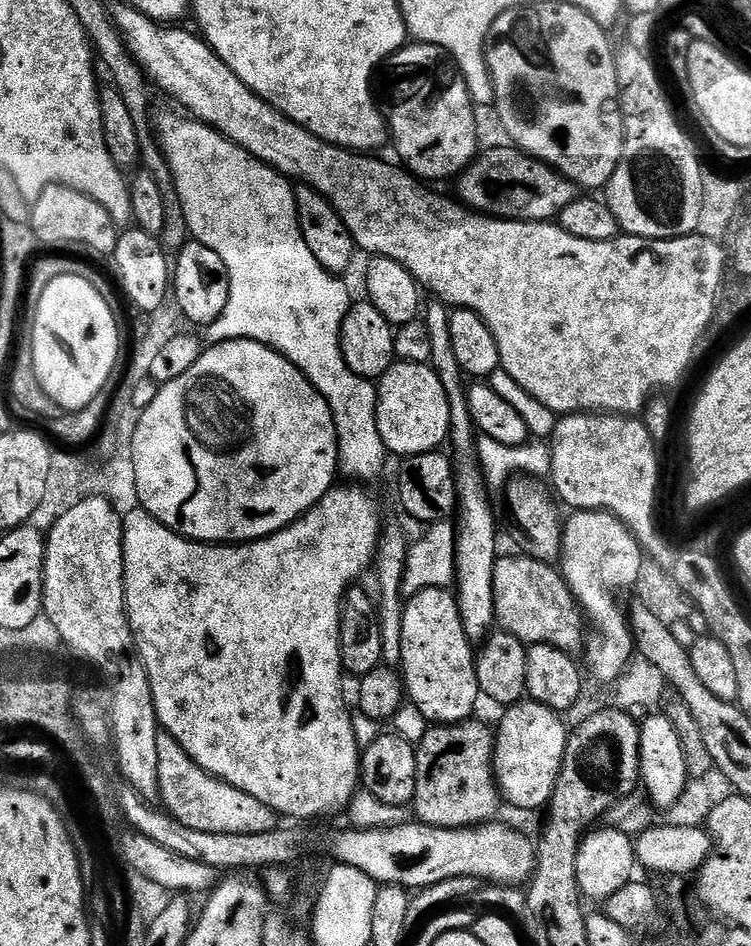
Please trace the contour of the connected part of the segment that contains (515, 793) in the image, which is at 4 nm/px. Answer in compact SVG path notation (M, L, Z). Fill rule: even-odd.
M525 698L520 701L518 704L511 705L507 709L508 712L504 717L500 720L500 732L498 728L498 733L495 735L496 737L496 758L494 761L494 767L496 769L496 776L498 779L498 783L500 786L500 790L505 801L508 800L513 804L516 808L540 808L543 809L545 805L551 801L552 795L556 793L556 786L560 782L560 777L564 771L564 756L568 753L568 738L570 735L569 725L564 725L565 717L561 715L559 712L555 712L553 708L547 708L546 706L542 706L537 700L533 700L531 698Z

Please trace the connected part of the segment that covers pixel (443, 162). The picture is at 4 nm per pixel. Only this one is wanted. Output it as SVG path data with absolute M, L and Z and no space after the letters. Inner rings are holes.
M453 89L448 96L436 104L432 111L413 113L409 108L399 108L390 116L390 140L404 159L403 167L424 182L444 180L447 176L459 177L477 159L476 152L476 108L472 105L473 93L469 89Z

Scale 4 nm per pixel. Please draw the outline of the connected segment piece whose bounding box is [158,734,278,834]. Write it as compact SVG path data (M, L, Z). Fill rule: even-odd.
M162 734L158 738L158 756L163 779L180 780L180 805L174 808L174 815L191 828L218 834L258 834L277 827L277 813L258 802L258 798L230 786L200 768L173 736Z

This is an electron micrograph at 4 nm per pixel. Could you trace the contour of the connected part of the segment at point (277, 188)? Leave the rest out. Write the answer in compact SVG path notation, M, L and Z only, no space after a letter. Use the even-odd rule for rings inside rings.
M168 116L164 120L164 125L160 128L160 140L164 143L164 152L168 155L168 164L172 170L172 176L176 179L176 192L179 202L185 210L185 218L188 220L188 228L191 232L191 239L198 244L210 246L210 250L214 250L218 254L218 258L222 258L222 262L226 262L228 267L228 277L232 283L230 290L230 298L226 304L226 310L212 324L207 325L209 341L212 344L221 344L227 340L253 340L259 344L265 344L268 348L273 348L275 352L286 357L295 368L299 368L307 380L322 394L322 398L326 398L326 402L332 411L332 417L336 423L336 433L338 434L338 446L340 447L340 467L339 471L349 476L349 481L364 482L360 480L376 480L384 472L384 459L389 459L390 453L384 447L382 442L382 434L378 432L378 388L373 381L362 378L358 374L354 374L354 370L350 370L350 366L346 366L346 358L342 354L342 346L340 345L340 335L342 334L342 326L346 314L352 309L354 297L348 293L348 288L343 284L339 275L327 272L322 266L322 262L318 262L318 258L314 258L314 254L310 251L310 246L306 246L306 238L302 234L302 226L300 225L299 206L296 204L296 188L293 187L285 177L281 176L275 168L269 168L267 164L263 164L255 156L251 156L249 152L245 152L238 144L233 144L227 136L221 136L214 128L208 127L203 122L197 122L195 119L187 118L183 120L180 116Z

